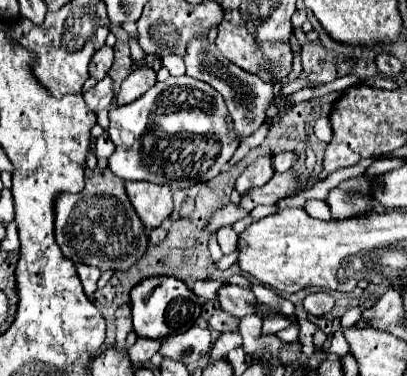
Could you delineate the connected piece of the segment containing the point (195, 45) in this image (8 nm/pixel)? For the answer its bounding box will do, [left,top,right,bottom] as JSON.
[183,35,275,137]

